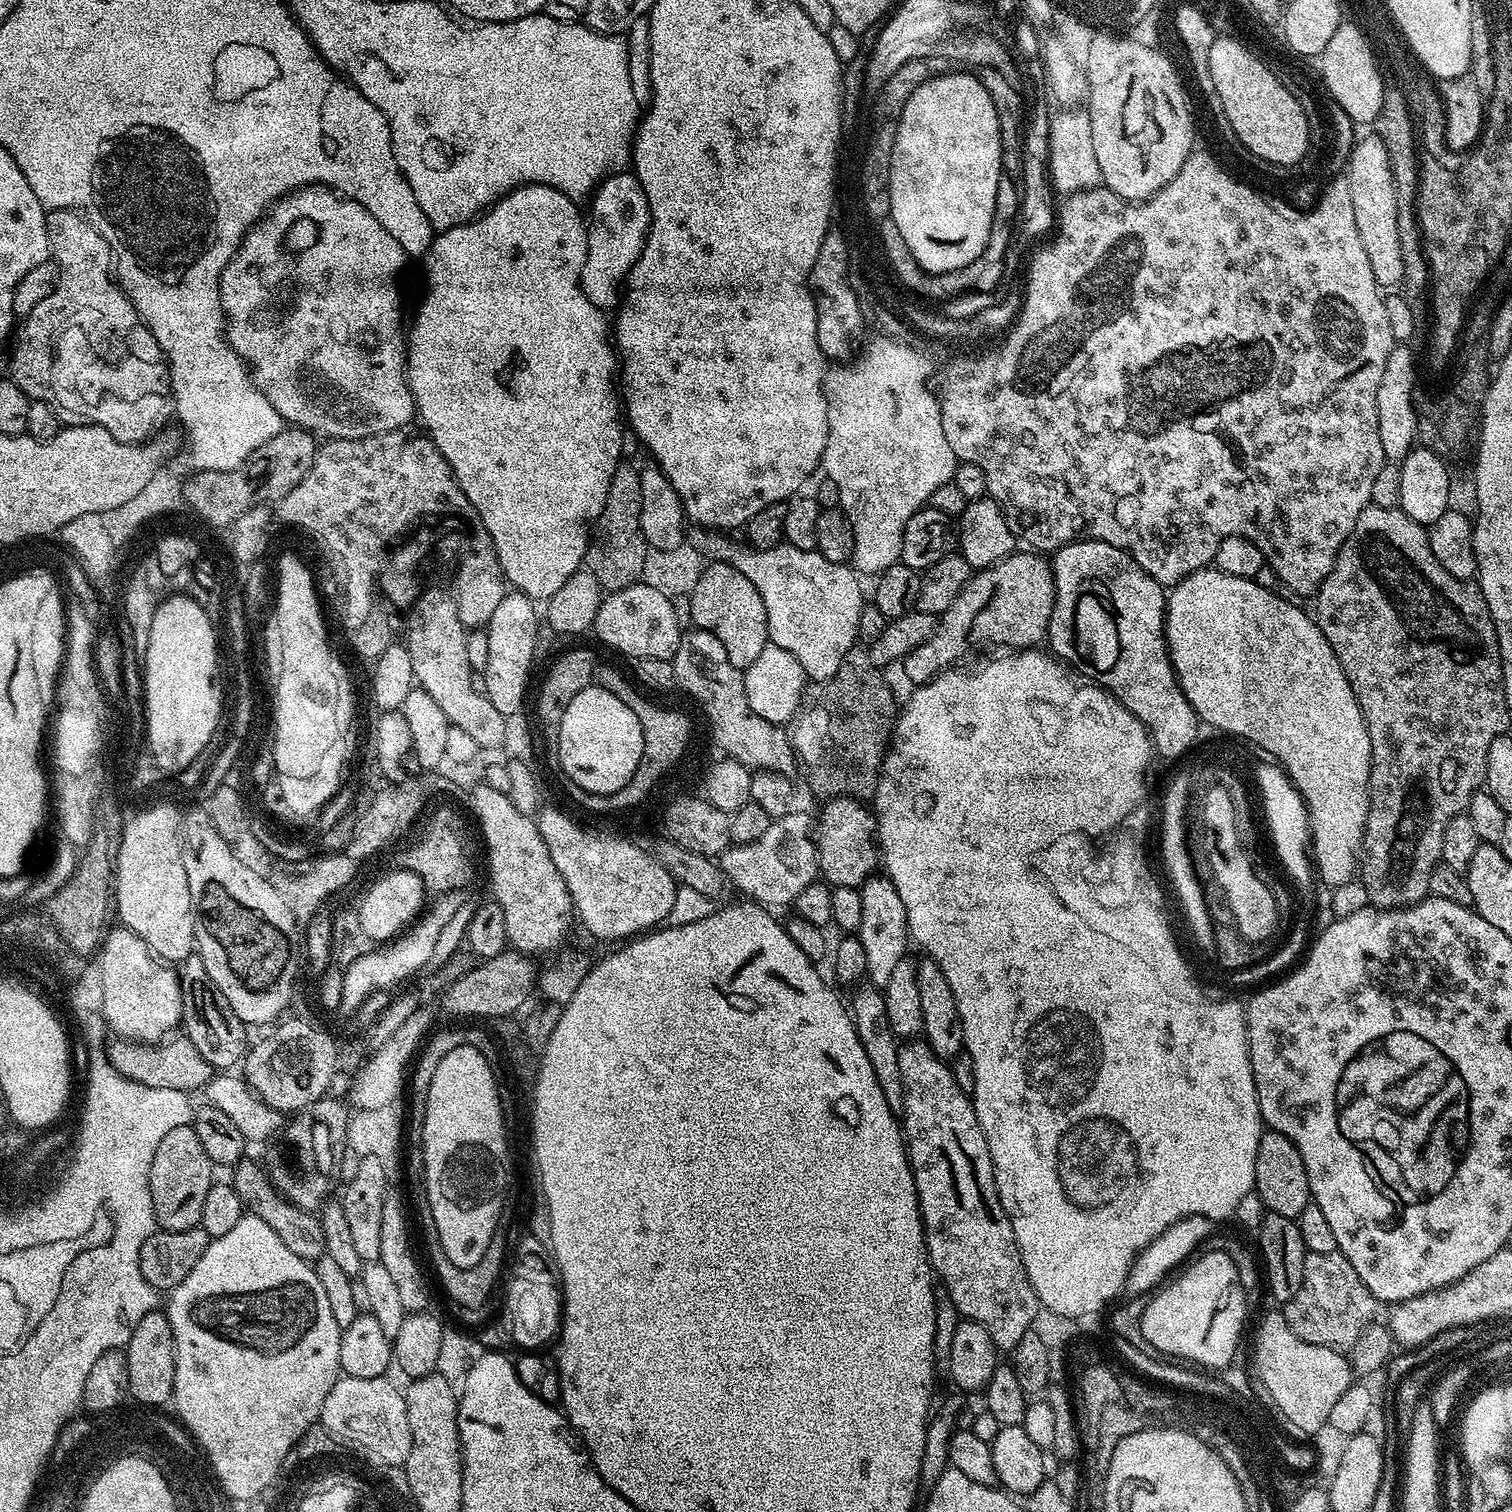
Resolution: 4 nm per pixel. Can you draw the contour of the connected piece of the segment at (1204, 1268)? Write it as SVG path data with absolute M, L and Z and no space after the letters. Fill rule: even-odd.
M1213 1250L1205 1256L1199 1256L1197 1255L1187 1265L1189 1268L1173 1284L1165 1283L1152 1297L1157 1296L1148 1305L1143 1305L1140 1325L1142 1334L1146 1334L1146 1342L1154 1346L1157 1353L1165 1352L1163 1355L1168 1358L1181 1356L1184 1360L1193 1360L1194 1363L1201 1364L1196 1366L1204 1370L1207 1370L1206 1368L1223 1370L1238 1356L1236 1347L1239 1346L1240 1335L1244 1332L1244 1319L1248 1316L1250 1298L1242 1288L1234 1262L1225 1252Z

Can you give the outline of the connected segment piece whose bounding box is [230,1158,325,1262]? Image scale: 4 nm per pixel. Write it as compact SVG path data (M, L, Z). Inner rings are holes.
M251 1158L241 1160L235 1165L233 1172L236 1173L230 1177L230 1183L235 1188L238 1198L242 1198L245 1209L251 1215L262 1218L262 1222L266 1222L274 1230L274 1234L282 1238L290 1254L298 1254L298 1258L309 1262L315 1262L325 1255L324 1236L319 1215L313 1214L309 1209L299 1208L287 1196L281 1196L276 1187L272 1185L269 1173L265 1169L263 1172Z

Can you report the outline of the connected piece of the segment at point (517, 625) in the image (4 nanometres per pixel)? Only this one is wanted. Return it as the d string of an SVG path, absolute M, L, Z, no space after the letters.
M505 591L502 602L494 610L486 625L490 644L490 662L486 662L487 689L485 696L507 718L524 707L524 695L528 692L528 671L536 656L536 608L537 605L525 592Z

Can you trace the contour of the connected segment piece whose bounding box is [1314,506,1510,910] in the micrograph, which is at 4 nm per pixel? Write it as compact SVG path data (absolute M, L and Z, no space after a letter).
M1369 506L1362 510L1362 514L1358 514L1358 522L1354 522L1354 530L1350 530L1346 542L1342 542L1342 546L1336 555L1334 566L1330 570L1330 574L1322 582L1320 591L1316 593L1314 603L1316 603L1316 612L1314 611L1316 624L1322 630L1322 634L1326 634L1326 642L1330 642L1330 650L1334 650L1334 654L1338 658L1338 662L1342 666L1346 678L1350 682L1350 690L1354 690L1354 698L1362 710L1364 721L1370 734L1372 765L1370 766L1370 778L1368 779L1368 817L1366 818L1366 826L1364 827L1364 840L1360 844L1358 879L1366 886L1369 905L1381 910L1406 908L1418 903L1419 900L1423 900L1425 896L1429 895L1430 874L1436 869L1437 864L1441 863L1440 851L1442 850L1442 834L1446 832L1446 822L1450 822L1450 818L1461 815L1461 813L1467 809L1471 796L1474 795L1475 792L1481 791L1482 785L1484 784L1484 775L1486 774L1486 754L1490 750L1490 742L1494 742L1494 738L1505 735L1505 733L1509 731L1508 716L1510 716L1510 710L1506 706L1506 694L1504 693L1504 663L1500 657L1500 643L1498 642L1496 627L1494 626L1494 618L1490 614L1490 606L1486 606L1486 598L1482 594L1479 583L1473 582L1472 580L1459 580L1450 574L1446 574L1446 570L1442 570L1442 566L1438 566L1438 558L1434 558L1434 550L1430 550L1428 528L1423 524L1414 522L1414 518L1406 515L1400 507L1373 508Z

